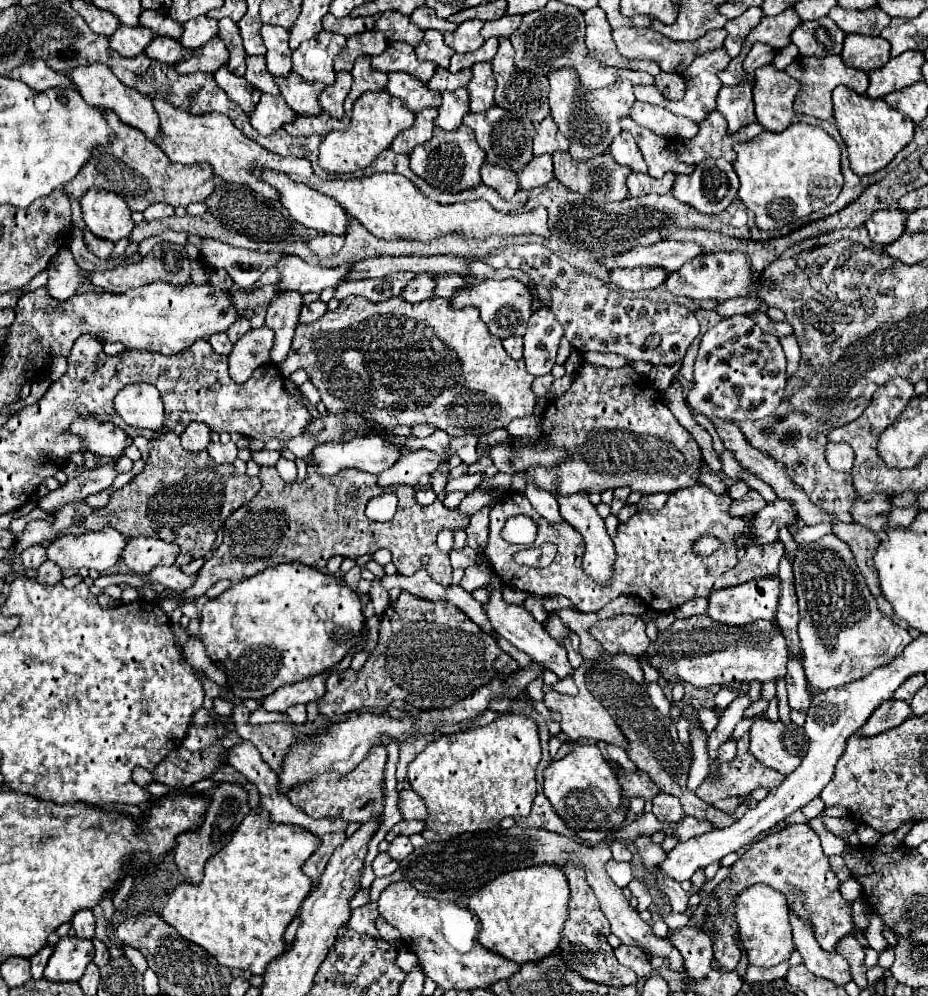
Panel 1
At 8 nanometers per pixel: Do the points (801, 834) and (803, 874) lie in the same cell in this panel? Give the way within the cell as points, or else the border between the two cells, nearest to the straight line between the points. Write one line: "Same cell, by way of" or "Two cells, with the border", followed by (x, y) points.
Same cell, by way of (793, 854)

